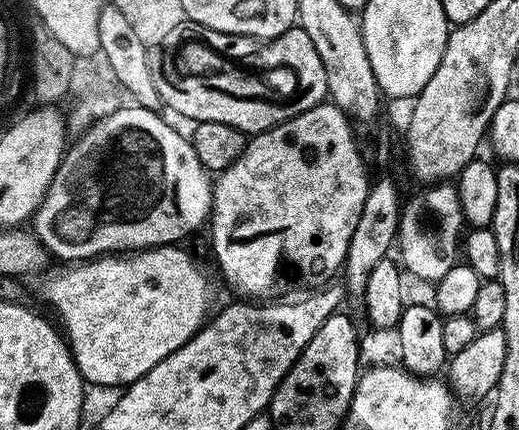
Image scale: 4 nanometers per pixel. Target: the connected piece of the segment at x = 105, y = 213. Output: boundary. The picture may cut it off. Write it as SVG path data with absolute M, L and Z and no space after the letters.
M137 104L121 105L117 109L113 109L112 114L103 118L95 119L89 125L89 130L77 140L76 143L67 147L66 153L60 159L60 166L64 170L68 170L68 166L80 166L80 170L88 170L88 166L96 166L96 170L104 170L104 174L100 174L100 186L108 186L108 182L112 182L112 178L108 178L108 166L112 166L112 170L116 170L116 186L120 186L120 190L116 190L116 194L112 194L112 190L96 190L96 198L100 198L100 202L96 202L96 206L92 206L92 198L88 198L88 206L72 206L72 214L68 214L68 202L60 202L60 194L56 194L56 190L47 190L44 199L40 202L40 207L34 215L34 222L44 222L44 226L48 226L48 222L60 222L60 230L56 230L56 234L39 234L38 237L45 251L49 255L57 254L60 258L76 258L72 260L92 260L97 256L108 256L113 252L139 252L147 250L153 246L170 246L179 243L180 237L191 228L195 222L209 221L212 213L212 188L213 179L210 177L209 171L198 160L198 156L194 152L191 141L187 137L184 138L178 131L174 130L168 123L163 122L161 115L154 111L148 111L146 108Z

